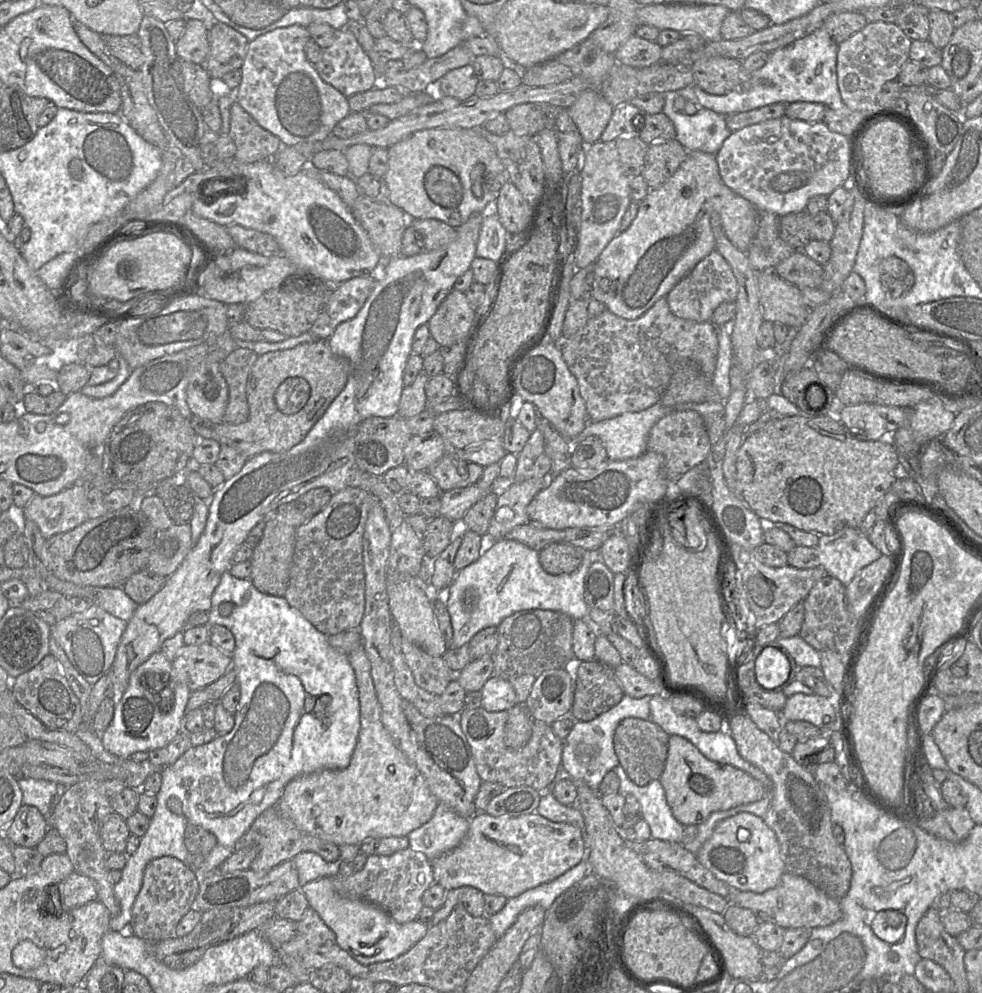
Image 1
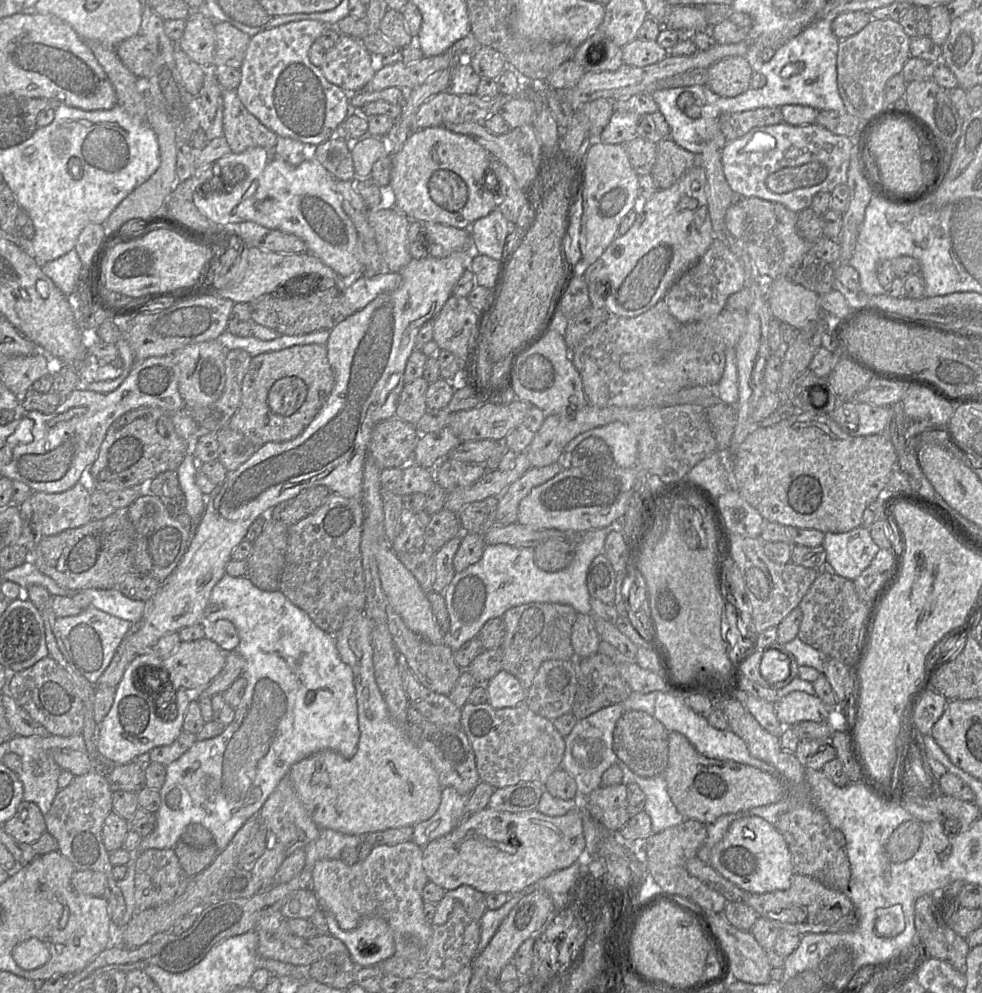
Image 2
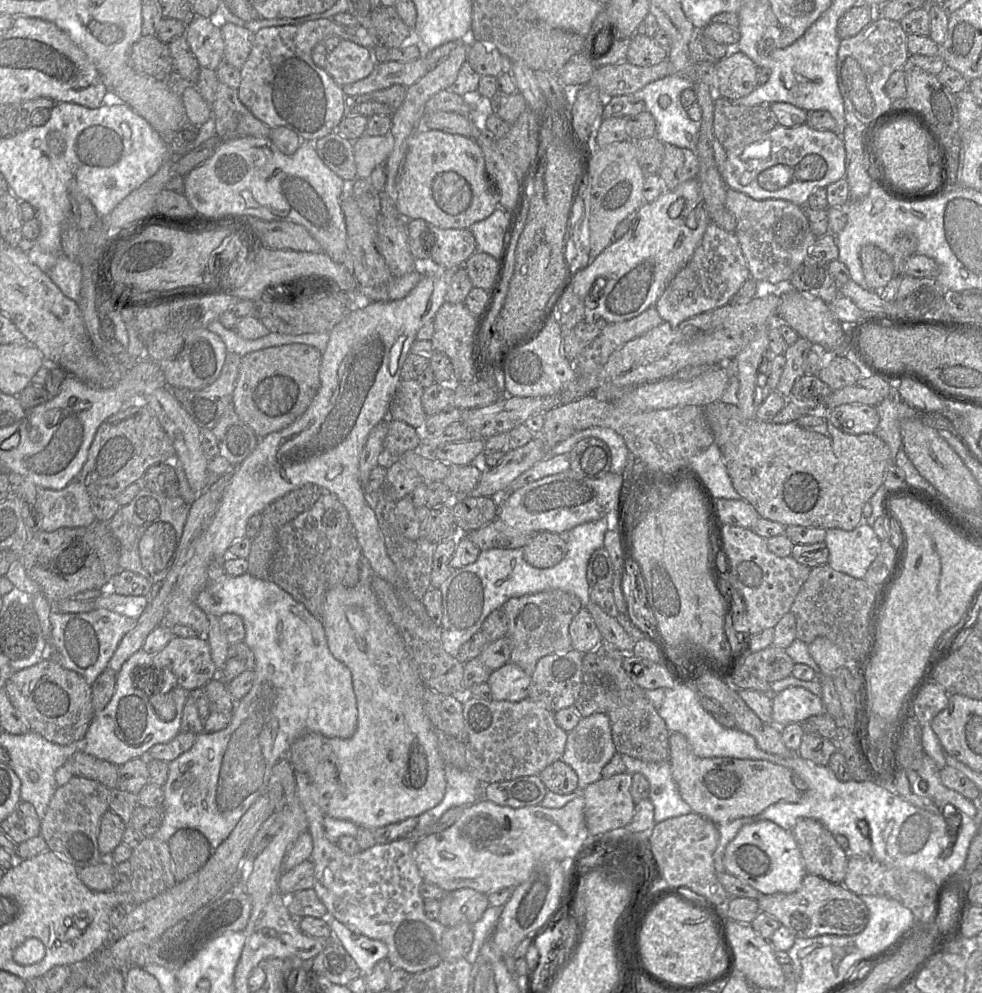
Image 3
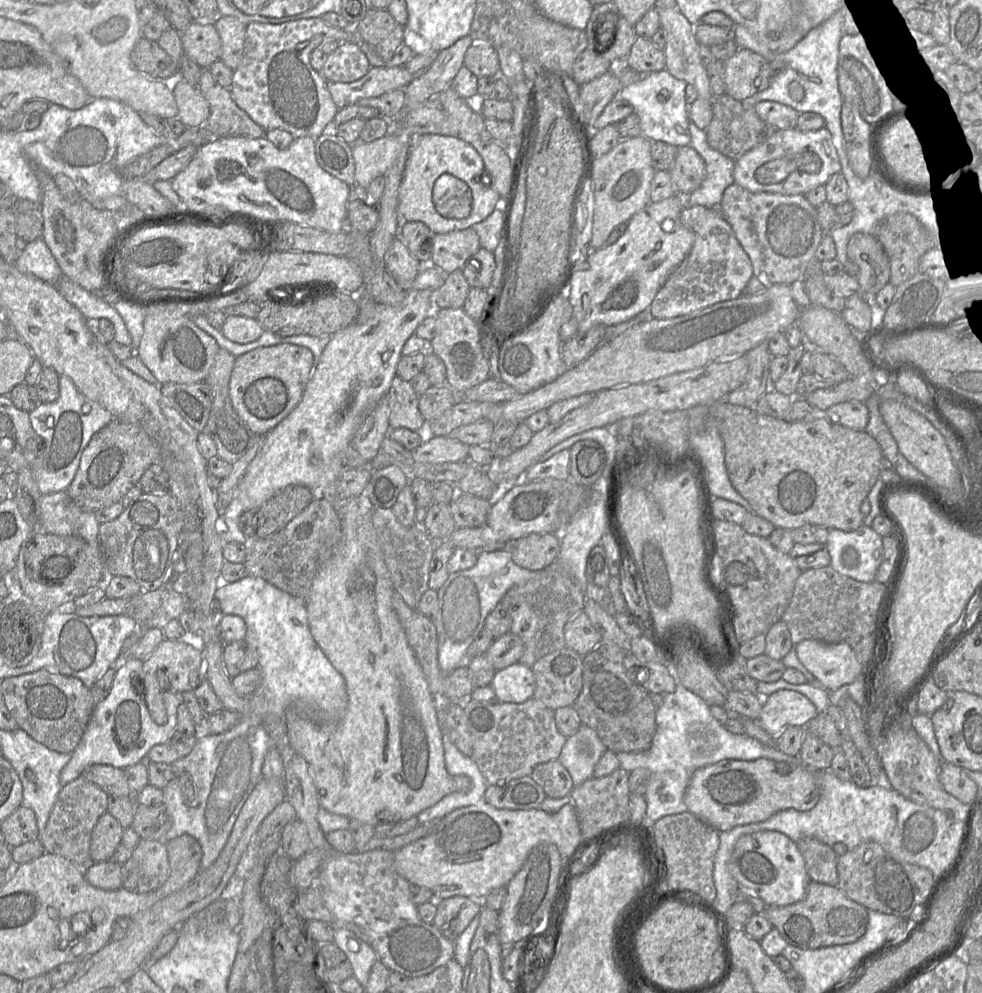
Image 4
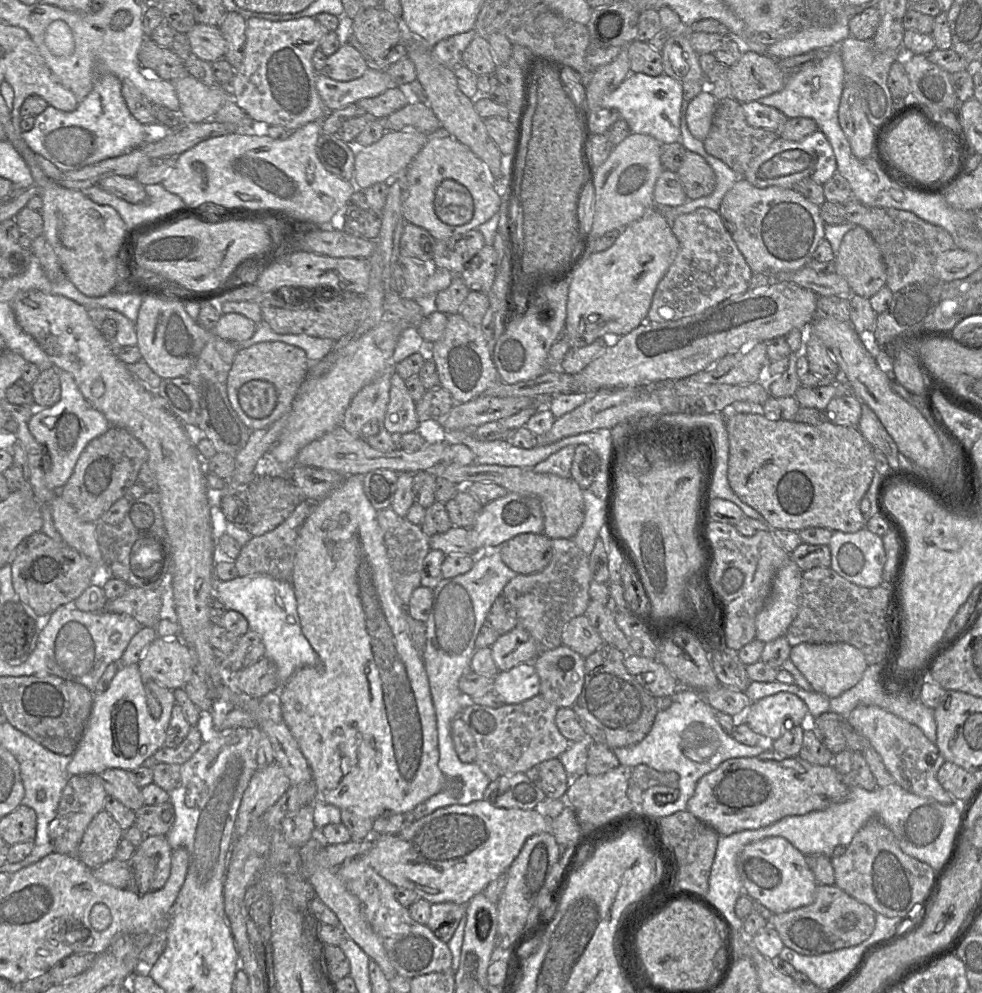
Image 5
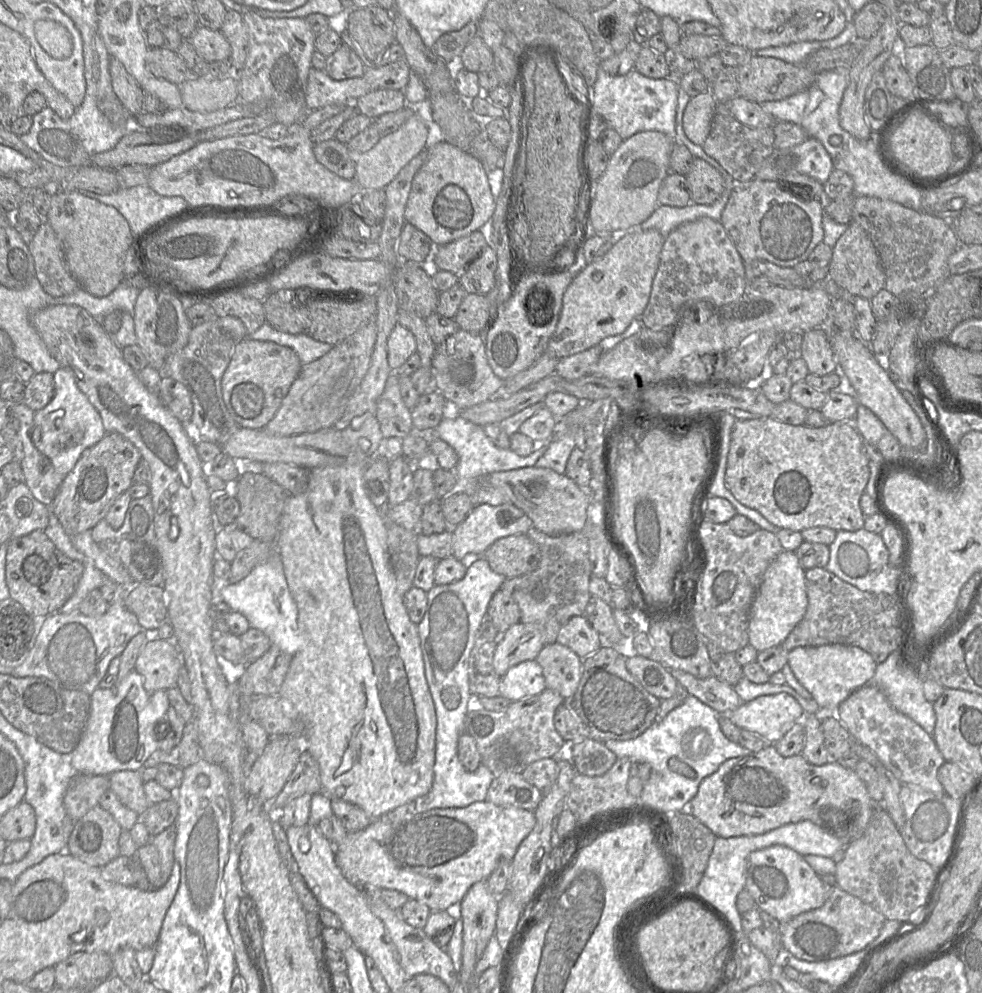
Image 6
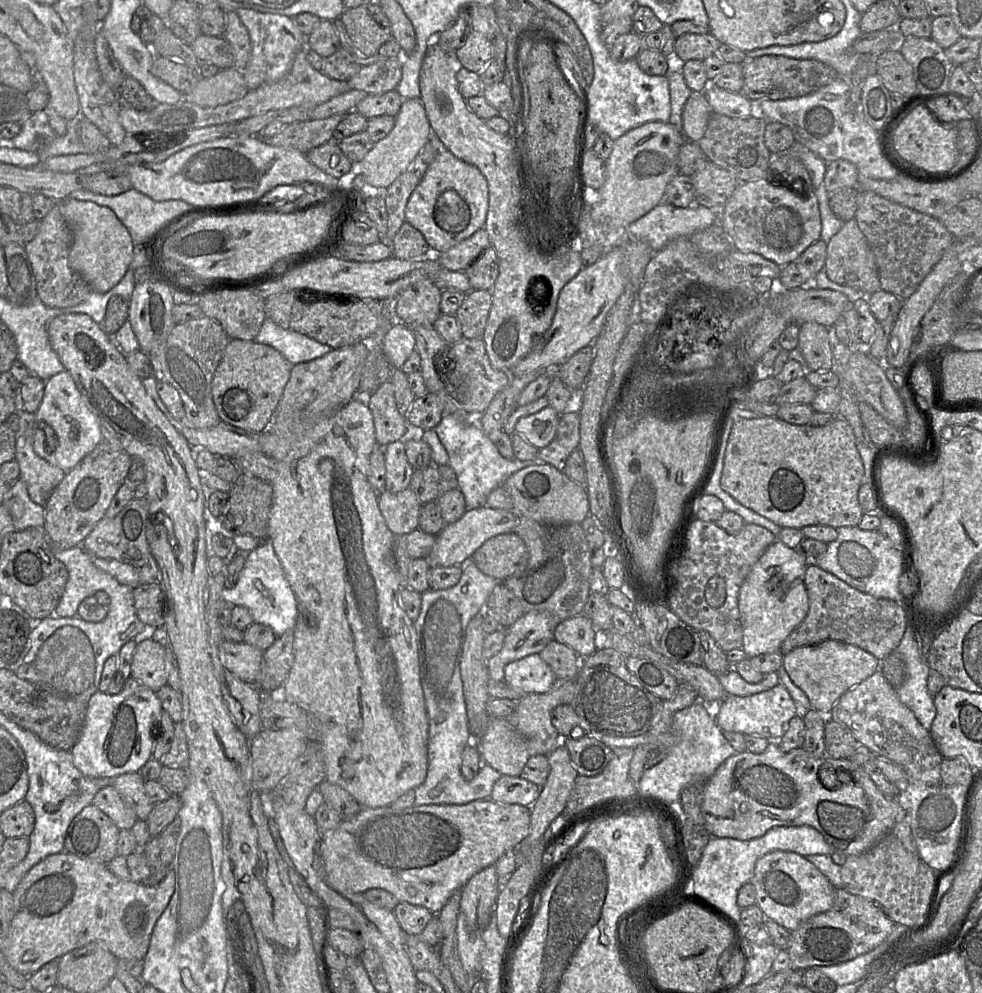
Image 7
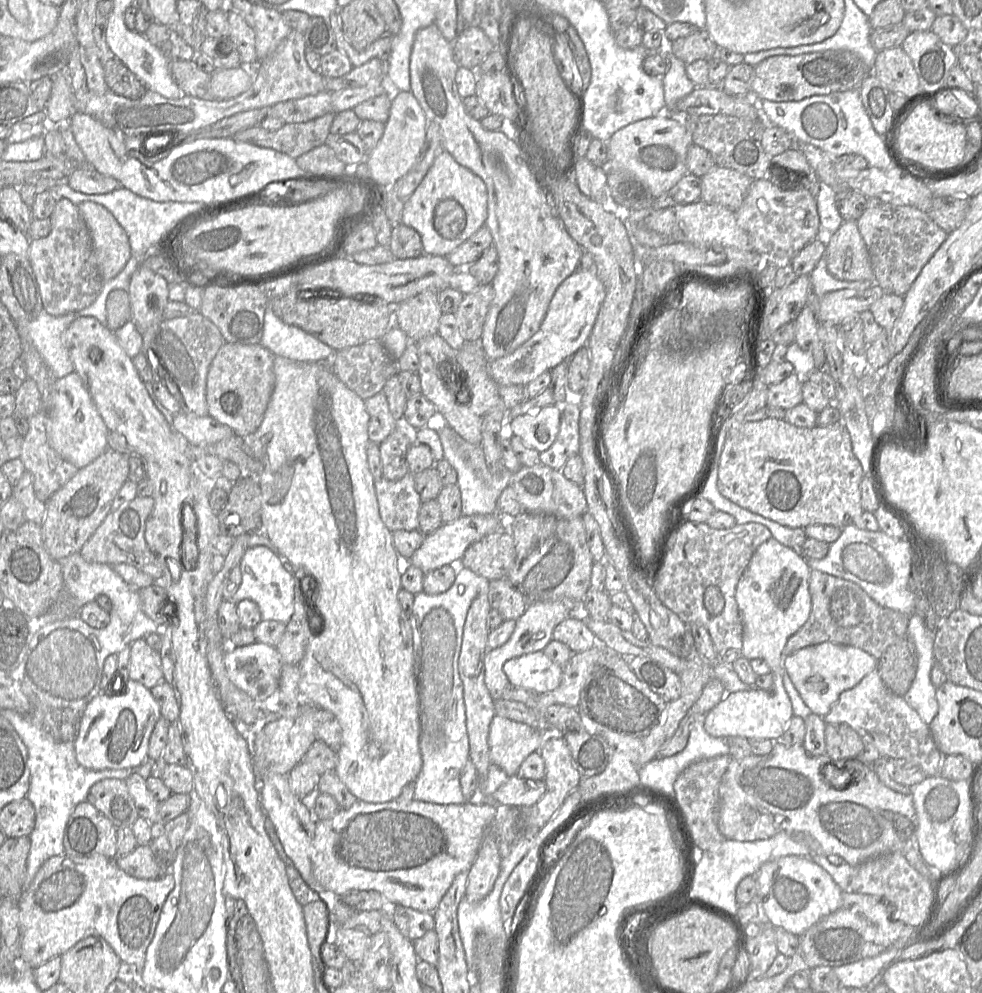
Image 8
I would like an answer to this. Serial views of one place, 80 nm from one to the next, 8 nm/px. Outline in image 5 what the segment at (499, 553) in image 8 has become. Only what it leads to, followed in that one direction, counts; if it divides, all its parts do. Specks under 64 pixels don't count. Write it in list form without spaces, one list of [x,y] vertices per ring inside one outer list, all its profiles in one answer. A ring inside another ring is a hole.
[[[523,533],[499,547],[504,564],[519,575],[542,571],[552,558],[552,539],[543,533]]]

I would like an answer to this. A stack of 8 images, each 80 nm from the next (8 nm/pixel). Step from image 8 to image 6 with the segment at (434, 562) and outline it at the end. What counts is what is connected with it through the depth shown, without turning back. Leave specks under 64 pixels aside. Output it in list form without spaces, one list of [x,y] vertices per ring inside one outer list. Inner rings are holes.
[[[511,503],[499,506],[476,505],[462,523],[451,528],[453,534],[452,556],[462,561],[467,567],[469,560],[482,556],[498,539],[516,534],[526,534],[532,527],[531,519]]]

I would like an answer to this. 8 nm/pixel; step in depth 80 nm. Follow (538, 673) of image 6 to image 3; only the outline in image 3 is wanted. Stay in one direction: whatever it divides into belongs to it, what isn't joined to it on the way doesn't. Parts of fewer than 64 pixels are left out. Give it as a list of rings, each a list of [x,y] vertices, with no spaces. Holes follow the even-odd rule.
[[[508,662],[492,671],[487,683],[494,700],[520,702],[528,698],[531,676],[518,665]]]

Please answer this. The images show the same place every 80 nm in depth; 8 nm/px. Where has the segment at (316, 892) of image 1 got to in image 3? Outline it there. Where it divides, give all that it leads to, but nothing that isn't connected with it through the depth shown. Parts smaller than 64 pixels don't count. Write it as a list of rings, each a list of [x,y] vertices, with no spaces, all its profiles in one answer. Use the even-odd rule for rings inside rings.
[[[329,918],[332,938],[339,942],[354,959],[361,971],[360,977],[369,975],[376,963],[387,959],[385,943],[364,935],[355,934],[334,918]]]

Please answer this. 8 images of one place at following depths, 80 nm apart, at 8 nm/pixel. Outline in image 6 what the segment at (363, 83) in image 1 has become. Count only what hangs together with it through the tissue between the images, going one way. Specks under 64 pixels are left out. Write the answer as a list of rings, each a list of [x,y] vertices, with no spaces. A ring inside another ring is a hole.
[[[341,45],[326,57],[324,72],[334,80],[362,77],[366,67],[360,58],[346,45]]]

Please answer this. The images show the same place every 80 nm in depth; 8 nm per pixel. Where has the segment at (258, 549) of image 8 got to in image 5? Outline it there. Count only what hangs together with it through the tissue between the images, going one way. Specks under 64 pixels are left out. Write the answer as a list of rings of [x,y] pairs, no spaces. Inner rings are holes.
[[[254,573],[220,581],[216,591],[225,609],[241,613],[248,622],[249,630],[261,637],[265,647],[264,656],[274,663],[280,688],[299,668],[319,664],[317,653],[302,633],[297,601],[290,583]]]

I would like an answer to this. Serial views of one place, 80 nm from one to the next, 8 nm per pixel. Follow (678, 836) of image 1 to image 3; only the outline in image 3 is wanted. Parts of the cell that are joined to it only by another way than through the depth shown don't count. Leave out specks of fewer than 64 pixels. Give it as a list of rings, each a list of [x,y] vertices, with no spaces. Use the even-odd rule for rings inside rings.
[[[621,755],[622,761],[630,774],[642,773],[649,782],[649,800],[654,807],[654,822],[686,815],[692,812],[690,806],[682,799],[678,786],[672,775],[670,760],[660,763],[644,762],[639,759]]]

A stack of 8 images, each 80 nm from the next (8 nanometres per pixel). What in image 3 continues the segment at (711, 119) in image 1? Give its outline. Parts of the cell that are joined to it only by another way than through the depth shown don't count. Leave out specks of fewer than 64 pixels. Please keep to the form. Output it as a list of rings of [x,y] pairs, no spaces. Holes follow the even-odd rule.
[[[672,74],[644,86],[632,94],[645,104],[645,111],[651,113],[656,121],[655,137],[664,145],[674,145],[679,148],[686,148],[696,153],[701,121],[691,120],[682,107],[680,94],[685,89],[693,89],[694,82],[681,74]]]

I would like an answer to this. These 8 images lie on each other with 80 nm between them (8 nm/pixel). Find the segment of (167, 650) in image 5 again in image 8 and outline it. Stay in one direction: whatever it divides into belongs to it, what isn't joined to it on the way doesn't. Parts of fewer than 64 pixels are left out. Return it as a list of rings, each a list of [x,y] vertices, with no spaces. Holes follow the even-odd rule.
[[[144,638],[131,643],[130,650],[129,679],[140,682],[149,690],[164,681],[160,653],[152,649]]]

